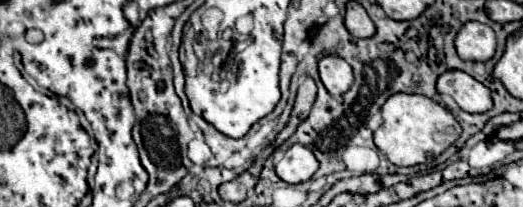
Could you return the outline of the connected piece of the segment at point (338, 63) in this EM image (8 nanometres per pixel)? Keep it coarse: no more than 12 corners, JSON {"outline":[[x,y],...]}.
{"outline":[[341,56],[319,60],[319,76],[331,94],[353,84],[351,66]]}

